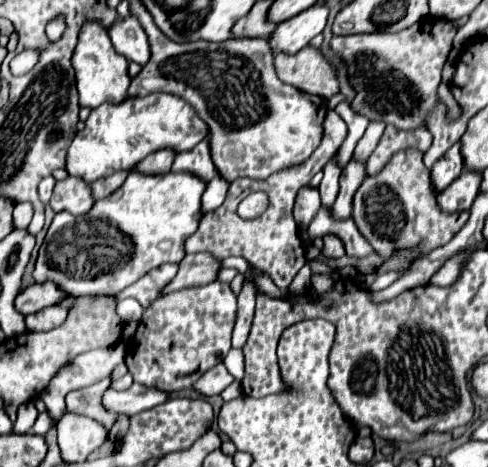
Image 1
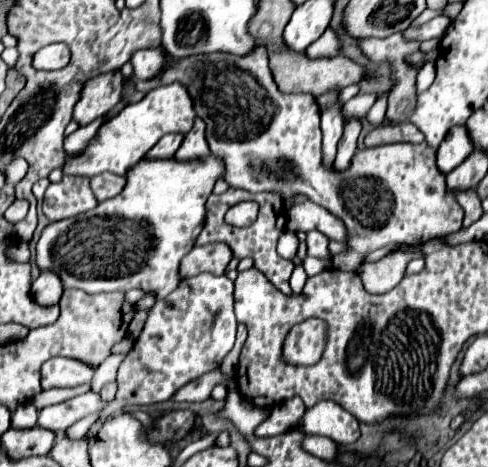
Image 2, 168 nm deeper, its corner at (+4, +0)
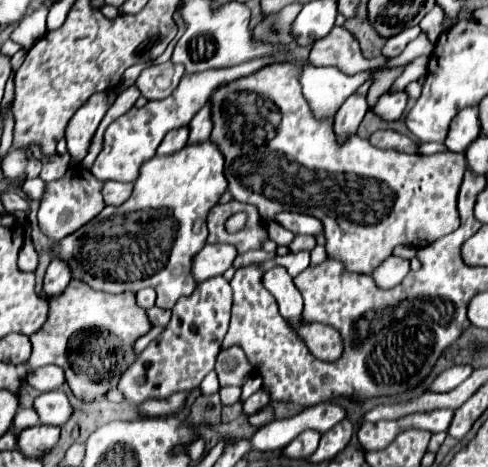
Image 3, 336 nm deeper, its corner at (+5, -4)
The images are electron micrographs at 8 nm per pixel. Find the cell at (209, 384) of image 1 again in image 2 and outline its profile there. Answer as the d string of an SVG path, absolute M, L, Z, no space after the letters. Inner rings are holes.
M218 370L208 372L206 376L200 376L198 380L192 380L190 384L182 386L182 388L172 396L172 400L176 400L176 402L204 402L206 398L210 398L210 392L212 392L212 388L214 388L218 382L224 382L224 384L228 386L230 378L228 378L228 376L222 376Z

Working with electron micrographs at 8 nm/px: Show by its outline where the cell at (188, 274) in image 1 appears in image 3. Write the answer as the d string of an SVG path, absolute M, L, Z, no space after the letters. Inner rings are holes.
M207 244L193 256L193 278L203 282L211 276L221 276L235 260L237 250L231 244Z

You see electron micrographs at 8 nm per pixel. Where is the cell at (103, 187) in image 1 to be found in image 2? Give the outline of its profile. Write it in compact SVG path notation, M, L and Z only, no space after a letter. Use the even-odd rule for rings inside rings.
M98 174L90 180L92 184L92 190L96 194L96 198L102 202L102 200L108 200L108 198L114 198L118 196L122 190L124 190L124 184L126 184L126 178L124 176L118 176L118 174Z

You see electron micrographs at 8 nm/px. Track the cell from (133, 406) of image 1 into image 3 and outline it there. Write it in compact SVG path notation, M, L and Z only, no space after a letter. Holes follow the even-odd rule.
M63 390L41 394L39 398L35 398L33 406L39 414L39 420L47 426L63 426L73 414L73 406Z

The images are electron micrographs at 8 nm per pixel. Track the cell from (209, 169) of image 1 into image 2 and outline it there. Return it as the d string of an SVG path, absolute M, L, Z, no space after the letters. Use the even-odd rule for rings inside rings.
M196 118L190 134L184 136L184 142L182 146L178 148L176 152L176 160L188 160L188 158L198 158L198 156L208 156L210 154L210 148L208 148L208 142L206 142L206 124L204 120Z

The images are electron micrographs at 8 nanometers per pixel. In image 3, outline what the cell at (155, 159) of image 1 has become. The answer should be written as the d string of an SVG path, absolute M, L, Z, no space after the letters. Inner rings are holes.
M179 128L179 130L167 132L167 136L163 138L163 142L157 148L157 154L167 156L167 154L179 152L187 144L187 136L189 136L189 128Z

